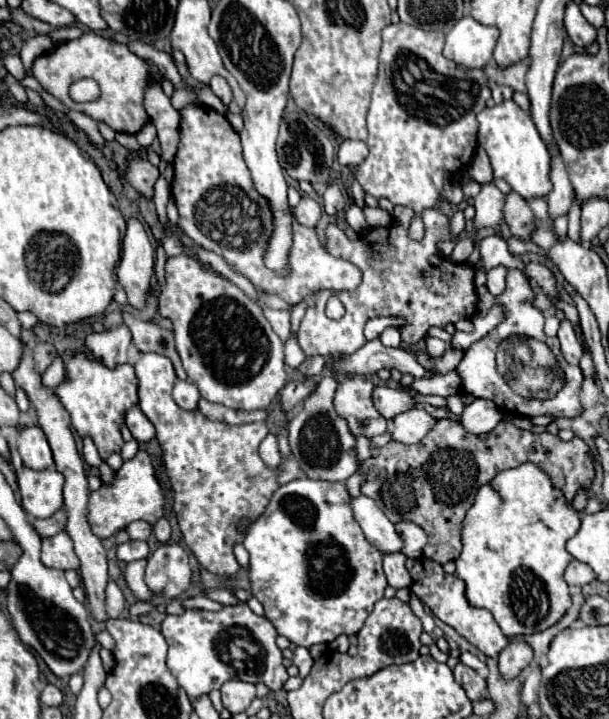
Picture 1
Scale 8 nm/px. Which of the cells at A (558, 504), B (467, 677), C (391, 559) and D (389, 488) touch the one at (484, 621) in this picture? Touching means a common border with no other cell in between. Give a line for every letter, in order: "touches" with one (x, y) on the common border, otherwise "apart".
A: touches (480, 607)
B: apart
C: touches (410, 578)
D: touches (433, 560)

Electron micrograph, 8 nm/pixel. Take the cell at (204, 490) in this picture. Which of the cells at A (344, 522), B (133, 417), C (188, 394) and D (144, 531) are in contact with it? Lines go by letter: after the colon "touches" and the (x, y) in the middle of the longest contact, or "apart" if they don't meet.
A: touches (266, 505)
B: touches (148, 419)
C: touches (176, 402)
D: apart

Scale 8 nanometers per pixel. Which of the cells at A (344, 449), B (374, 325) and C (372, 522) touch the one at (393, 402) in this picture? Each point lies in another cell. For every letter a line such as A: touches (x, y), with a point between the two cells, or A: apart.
A: apart
B: apart
C: apart

